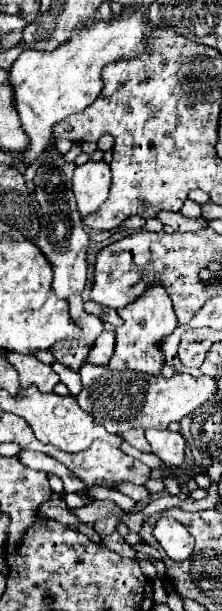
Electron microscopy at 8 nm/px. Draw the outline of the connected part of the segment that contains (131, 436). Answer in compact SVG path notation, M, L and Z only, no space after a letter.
M131 429L131 431L125 431L121 437L123 437L129 445L133 445L135 449L139 449L139 451L143 451L143 453L149 453L149 451L151 451L151 445L147 443L143 429Z

